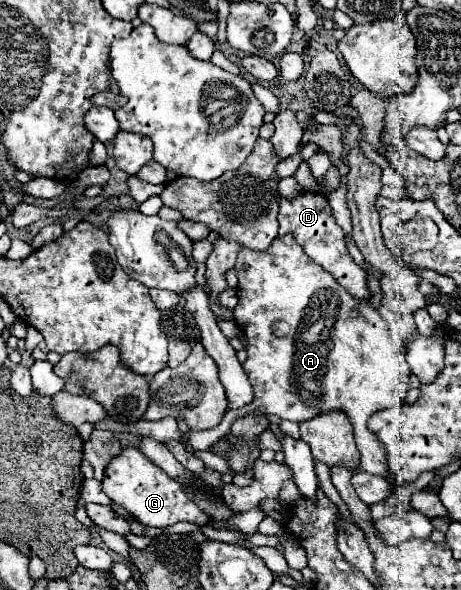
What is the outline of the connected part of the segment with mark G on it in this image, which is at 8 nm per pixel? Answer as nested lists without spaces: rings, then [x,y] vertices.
[[[124,449],[120,457],[114,457],[106,471],[102,481],[104,493],[118,505],[122,505],[136,521],[148,525],[148,527],[168,527],[178,521],[188,521],[194,525],[206,525],[208,517],[196,509],[192,499],[184,493],[180,483],[172,477],[168,477],[162,469],[158,469],[142,451],[138,449]]]

